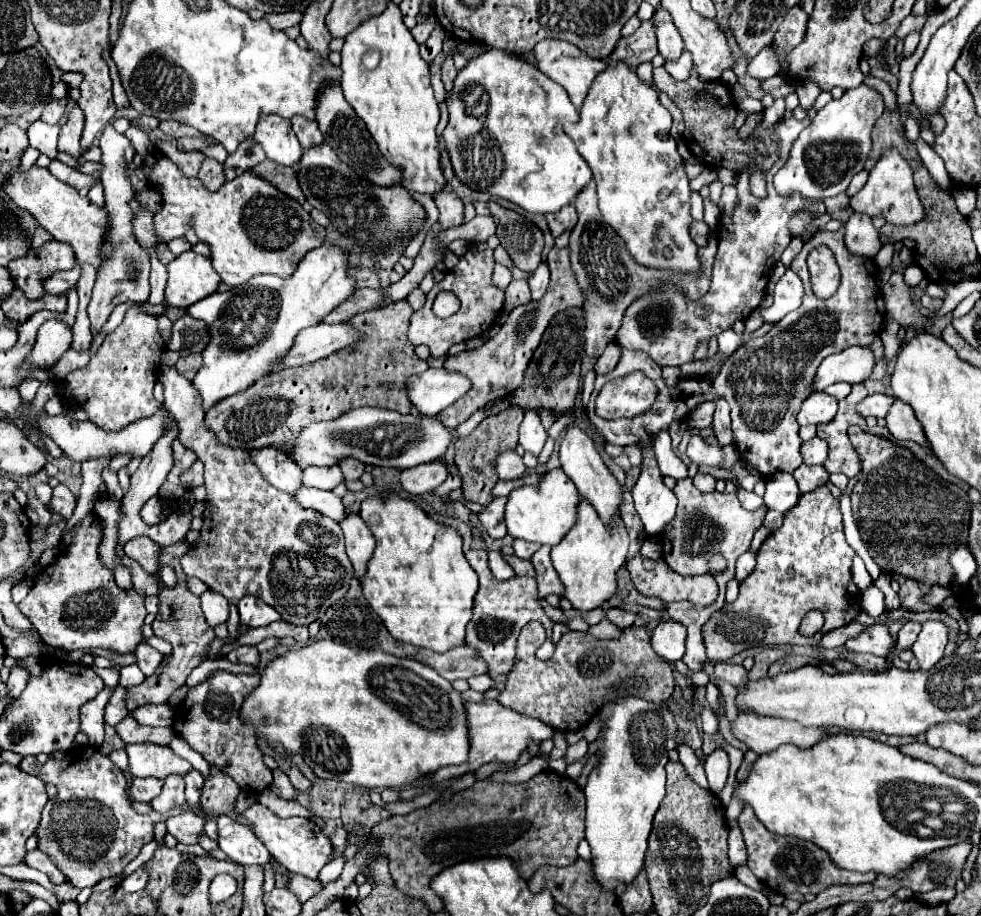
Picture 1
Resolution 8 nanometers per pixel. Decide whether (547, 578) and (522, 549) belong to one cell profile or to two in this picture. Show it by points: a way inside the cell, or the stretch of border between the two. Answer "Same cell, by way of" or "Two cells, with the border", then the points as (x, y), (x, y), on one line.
Two cells, with the border (530, 560), (530, 558), (532, 558), (532, 556), (541, 548), (541, 545)

